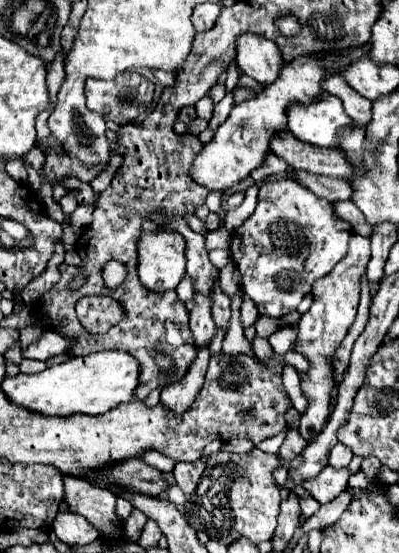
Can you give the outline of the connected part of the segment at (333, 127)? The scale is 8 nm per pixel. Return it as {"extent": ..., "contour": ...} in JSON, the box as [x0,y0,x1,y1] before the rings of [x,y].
{"extent":[287,95,351,147],"contour":[[[323,95],[317,103],[299,105],[287,109],[289,131],[311,145],[337,147],[339,131],[351,127],[351,117],[345,113],[343,103],[335,95]]]}

